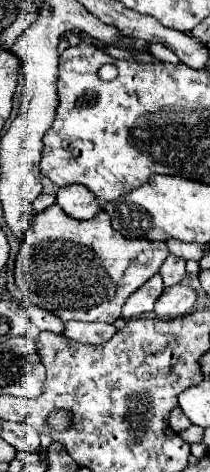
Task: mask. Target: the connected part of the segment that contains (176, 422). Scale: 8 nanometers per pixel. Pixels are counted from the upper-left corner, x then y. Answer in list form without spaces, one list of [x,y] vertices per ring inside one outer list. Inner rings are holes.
[[[176,408],[176,410],[172,410],[172,412],[168,414],[168,424],[170,424],[170,428],[172,428],[174,432],[182,432],[182,430],[186,430],[192,422],[184,416],[184,412],[182,412],[180,408]]]

